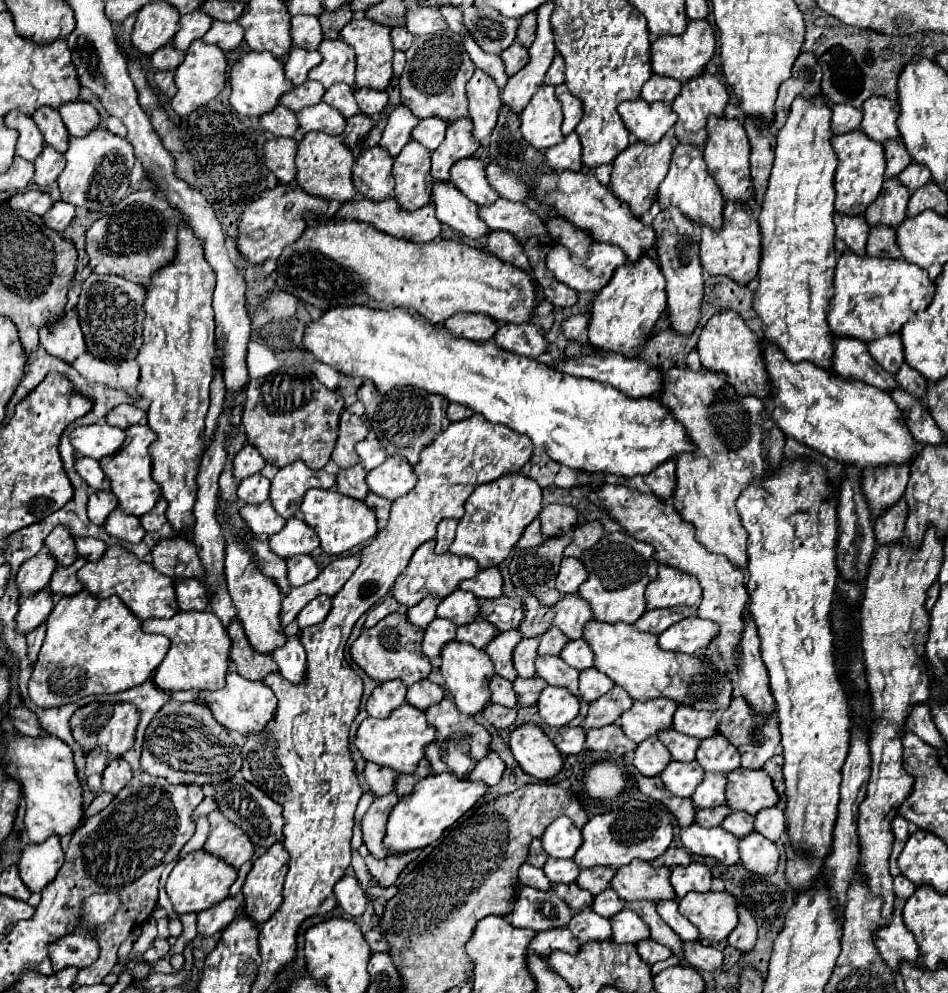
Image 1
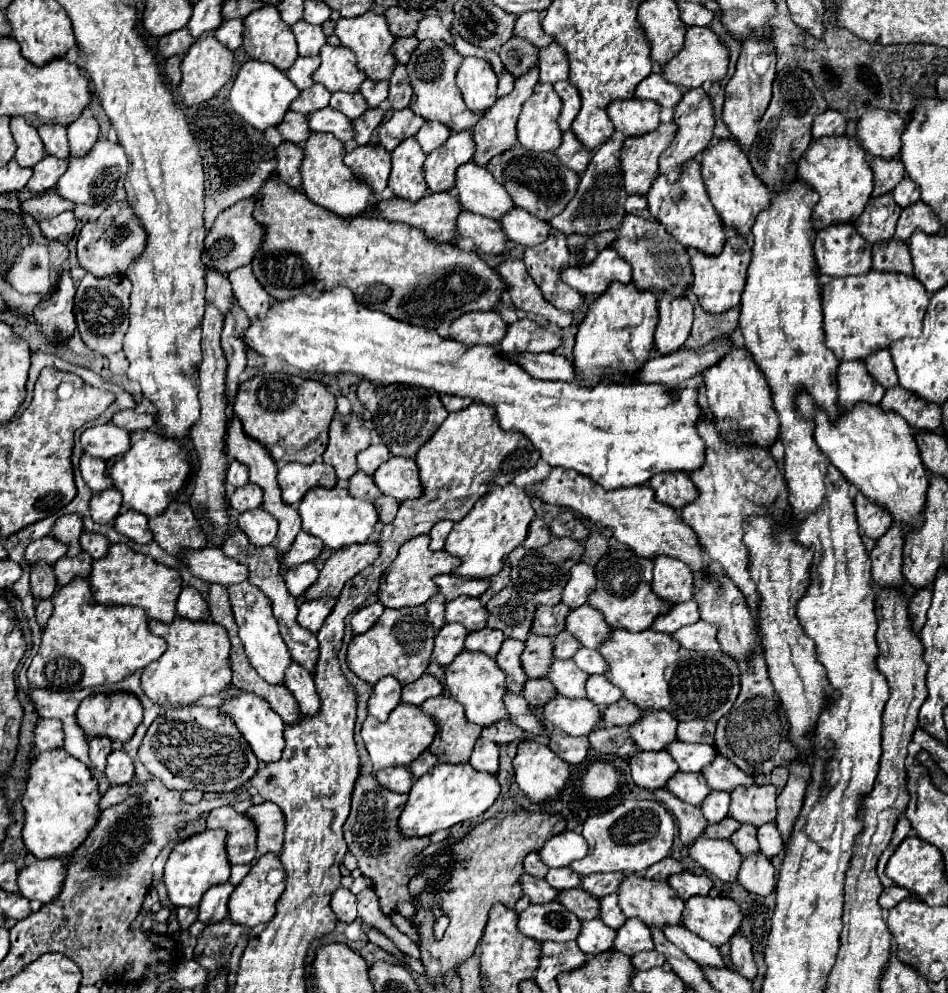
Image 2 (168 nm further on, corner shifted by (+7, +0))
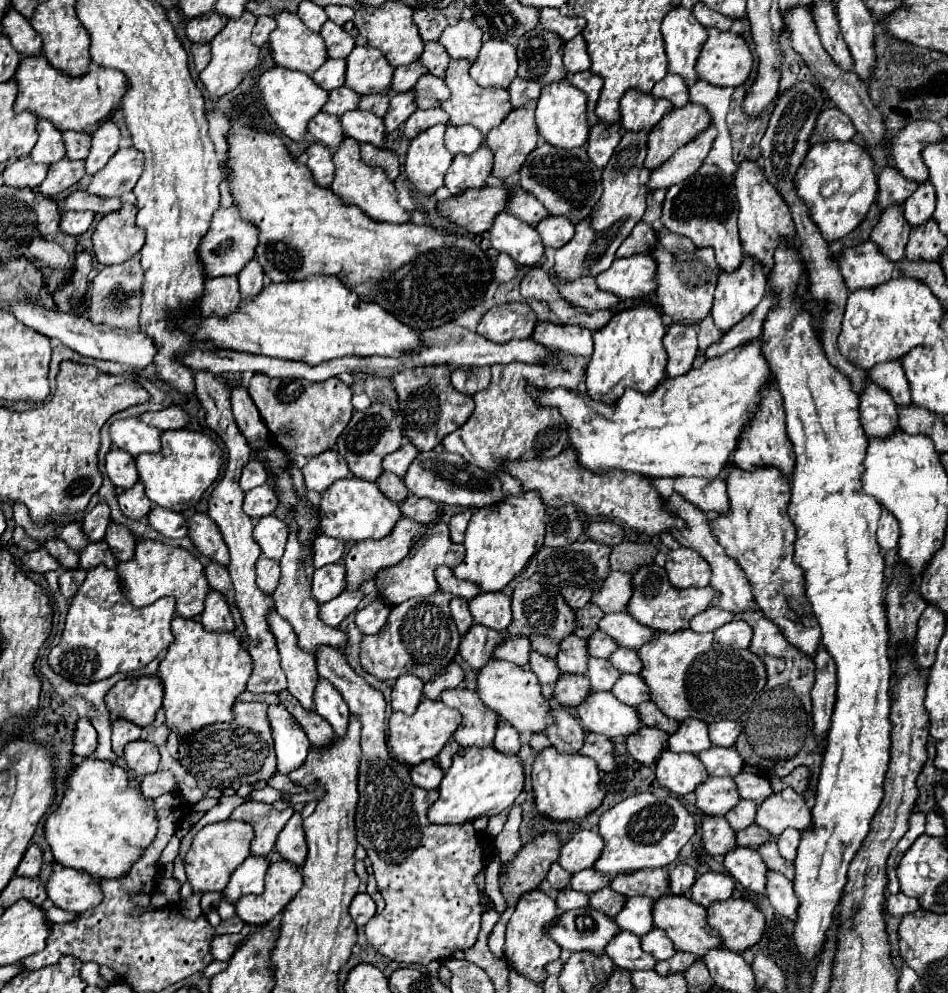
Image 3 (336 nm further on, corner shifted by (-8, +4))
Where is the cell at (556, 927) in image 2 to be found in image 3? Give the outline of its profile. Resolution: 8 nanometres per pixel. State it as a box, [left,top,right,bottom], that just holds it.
[551,909,619,955]

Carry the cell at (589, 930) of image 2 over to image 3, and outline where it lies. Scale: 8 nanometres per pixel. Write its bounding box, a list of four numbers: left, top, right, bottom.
[607,931,657,969]

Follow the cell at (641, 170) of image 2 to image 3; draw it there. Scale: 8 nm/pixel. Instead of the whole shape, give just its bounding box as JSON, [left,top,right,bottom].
[647,103,711,169]

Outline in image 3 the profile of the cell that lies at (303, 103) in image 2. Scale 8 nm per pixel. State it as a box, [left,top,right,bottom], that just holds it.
[323,87,359,115]

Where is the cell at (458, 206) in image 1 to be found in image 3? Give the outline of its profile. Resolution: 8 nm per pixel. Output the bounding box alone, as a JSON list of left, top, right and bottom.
[489,211,545,267]

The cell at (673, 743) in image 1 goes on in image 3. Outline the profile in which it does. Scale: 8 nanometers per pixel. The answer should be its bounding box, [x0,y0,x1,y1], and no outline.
[697,747,743,777]

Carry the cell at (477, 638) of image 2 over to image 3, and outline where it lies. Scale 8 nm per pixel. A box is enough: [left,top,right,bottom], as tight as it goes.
[495,637,531,667]

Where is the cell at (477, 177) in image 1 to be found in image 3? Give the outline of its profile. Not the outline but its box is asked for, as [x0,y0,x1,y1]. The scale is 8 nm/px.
[507,187,549,225]

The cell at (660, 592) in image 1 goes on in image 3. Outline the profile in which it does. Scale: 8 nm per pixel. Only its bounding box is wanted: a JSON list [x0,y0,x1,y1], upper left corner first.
[665,547,711,589]

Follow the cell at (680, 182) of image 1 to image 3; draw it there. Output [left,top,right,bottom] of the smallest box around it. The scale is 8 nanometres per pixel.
[661,165,743,271]

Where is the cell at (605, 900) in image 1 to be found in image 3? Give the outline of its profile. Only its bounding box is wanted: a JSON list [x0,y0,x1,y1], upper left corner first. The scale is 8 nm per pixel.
[615,897,655,937]

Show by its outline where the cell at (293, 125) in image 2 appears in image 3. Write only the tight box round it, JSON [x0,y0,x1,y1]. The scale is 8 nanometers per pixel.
[309,113,345,151]

